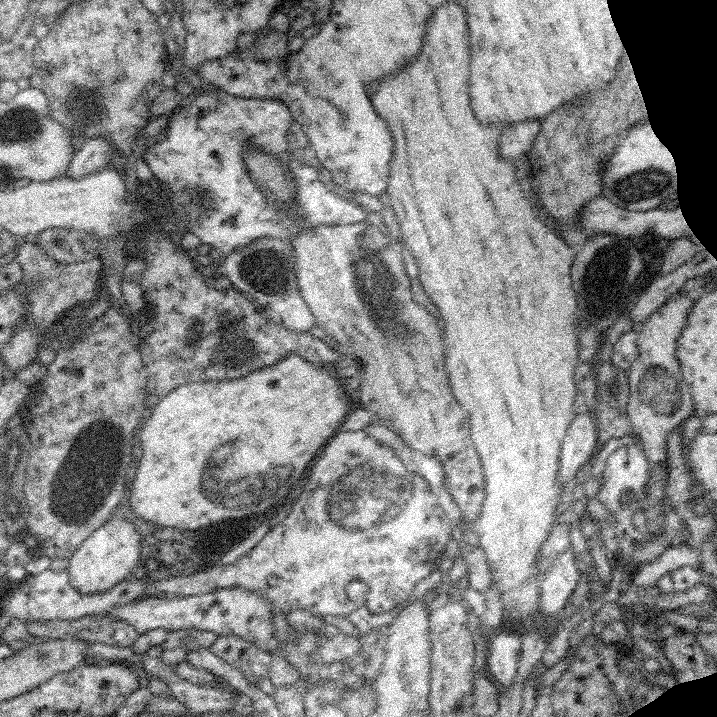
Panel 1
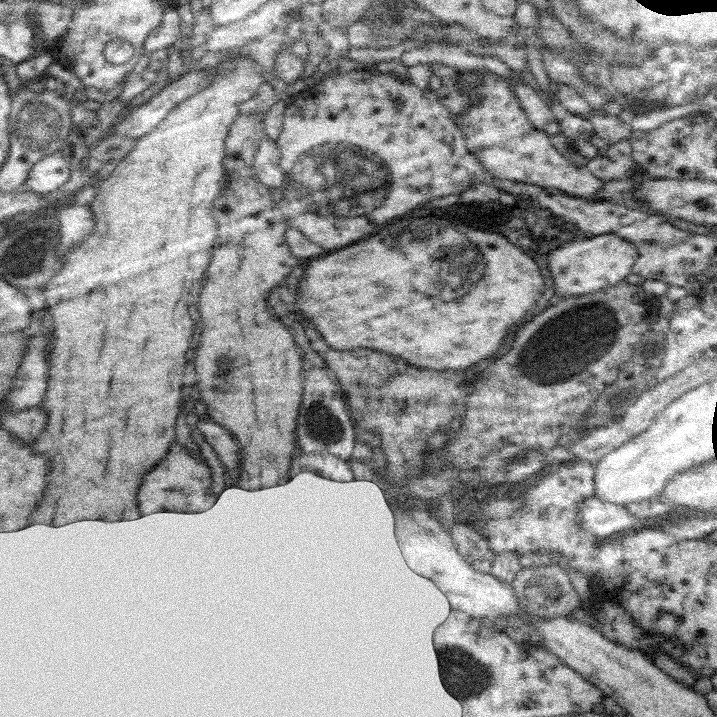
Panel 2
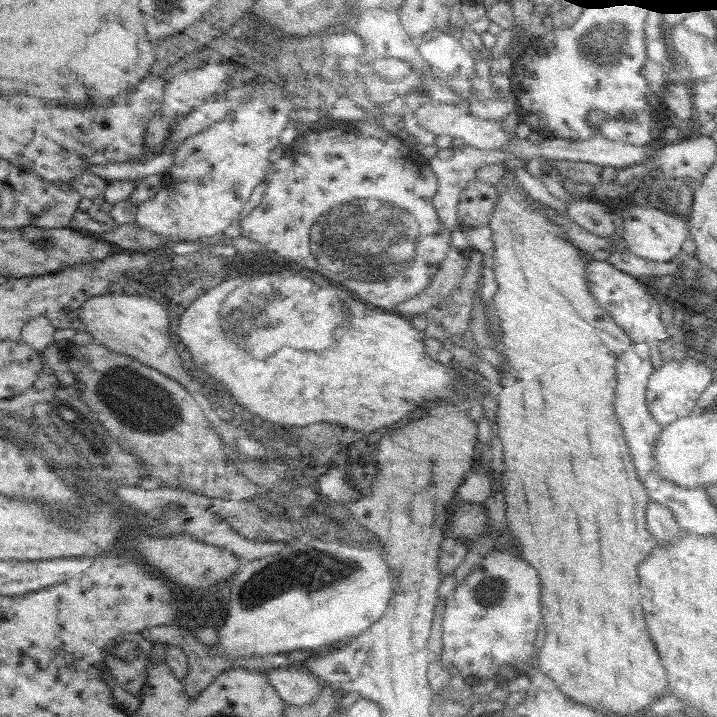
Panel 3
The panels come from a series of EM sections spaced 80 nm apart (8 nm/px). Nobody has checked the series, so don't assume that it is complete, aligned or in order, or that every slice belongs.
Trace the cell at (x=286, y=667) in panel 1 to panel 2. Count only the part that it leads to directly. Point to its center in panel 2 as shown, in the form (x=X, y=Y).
(x=541, y=115)

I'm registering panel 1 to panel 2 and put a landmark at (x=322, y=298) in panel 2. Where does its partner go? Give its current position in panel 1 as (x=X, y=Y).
(x=325, y=383)

